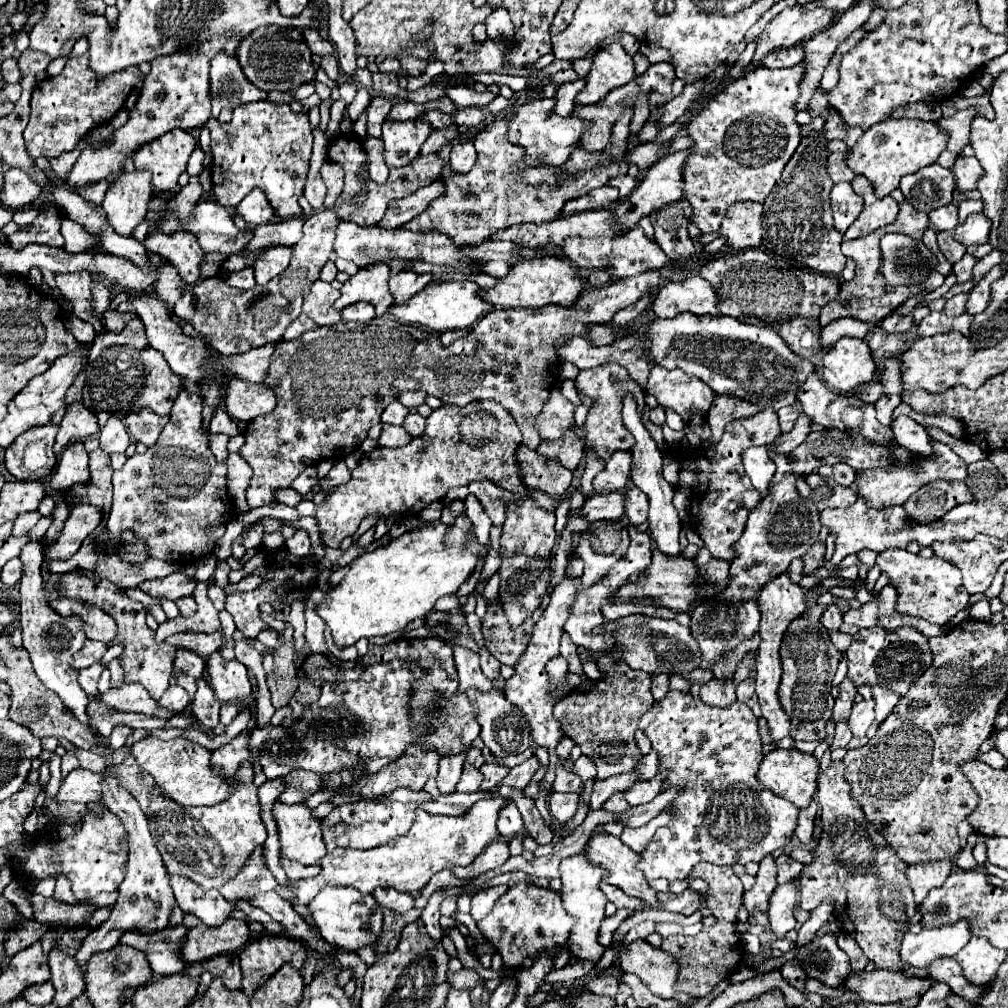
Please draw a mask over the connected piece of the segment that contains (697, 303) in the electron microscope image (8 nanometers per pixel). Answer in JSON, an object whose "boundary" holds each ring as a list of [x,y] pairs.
{"boundary":[[[699,276],[665,284],[653,300],[653,310],[659,318],[671,318],[679,312],[693,312],[697,316],[719,314],[713,286]]]}

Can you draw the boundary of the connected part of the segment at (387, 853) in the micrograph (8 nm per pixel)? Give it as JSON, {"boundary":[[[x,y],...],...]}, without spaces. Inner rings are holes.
{"boundary":[[[491,796],[475,802],[463,816],[435,816],[417,808],[417,816],[411,830],[405,836],[393,840],[391,844],[373,850],[335,848],[333,852],[325,854],[319,862],[323,866],[323,872],[319,876],[295,882],[295,900],[299,904],[309,904],[309,900],[323,886],[351,886],[367,894],[371,894],[377,886],[395,888],[399,892],[417,892],[427,884],[427,880],[435,872],[453,866],[467,866],[473,862],[475,856],[479,856],[487,848],[487,844],[499,840],[501,836],[495,822],[503,806],[507,806],[509,802],[509,798]],[[461,840],[463,844],[459,844]]]}

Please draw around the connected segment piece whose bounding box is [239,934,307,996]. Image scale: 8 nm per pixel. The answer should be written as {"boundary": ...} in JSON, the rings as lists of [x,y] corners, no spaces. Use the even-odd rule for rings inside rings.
{"boundary":[[[263,934],[251,940],[241,952],[241,972],[243,982],[241,988],[247,996],[267,980],[267,976],[275,974],[285,962],[291,962],[297,970],[303,966],[307,958],[307,950],[301,942],[281,936],[281,934]]]}

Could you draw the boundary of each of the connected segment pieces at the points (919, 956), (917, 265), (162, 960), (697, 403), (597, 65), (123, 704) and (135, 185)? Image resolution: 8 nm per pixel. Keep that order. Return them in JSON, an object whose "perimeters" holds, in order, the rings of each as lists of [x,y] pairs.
{"perimeters":[[[[957,920],[939,928],[923,928],[919,934],[907,932],[901,944],[901,962],[905,976],[925,978],[933,960],[955,956],[969,940],[969,920]]],[[[897,232],[881,238],[881,260],[881,274],[887,282],[887,290],[895,290],[899,284],[921,284],[927,280],[927,272],[935,270],[937,264],[933,250]]],[[[169,926],[159,932],[125,932],[123,944],[129,944],[141,952],[145,952],[151,970],[159,976],[169,976],[183,972],[189,964],[183,960],[183,954],[179,952],[188,929],[181,926]]],[[[661,366],[651,368],[647,392],[655,394],[661,406],[671,406],[673,410],[677,410],[679,416],[685,420],[685,424],[693,424],[693,426],[701,426],[704,423],[707,412],[703,408],[709,408],[715,396],[715,392],[707,384],[703,384],[699,378],[689,376],[683,370],[665,370]]],[[[619,42],[609,44],[603,50],[597,50],[593,56],[593,68],[587,76],[587,86],[577,96],[577,106],[589,106],[599,104],[605,100],[605,96],[627,82],[631,82],[635,76],[633,60],[623,50]]],[[[127,684],[119,688],[109,688],[105,694],[97,694],[97,700],[117,712],[141,712],[147,716],[171,718],[173,712],[161,708],[141,684]]],[[[135,170],[131,174],[121,174],[115,184],[109,186],[103,208],[107,212],[107,222],[117,234],[131,236],[135,226],[145,218],[147,204],[151,202],[151,172]]]]}

